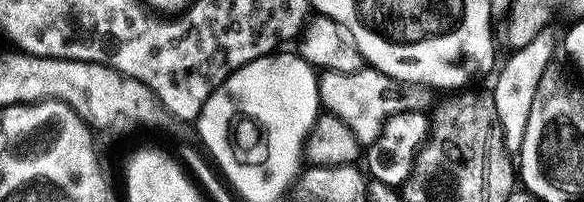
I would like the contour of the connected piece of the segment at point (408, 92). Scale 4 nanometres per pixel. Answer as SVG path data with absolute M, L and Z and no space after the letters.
M367 65L354 73L320 71L317 87L321 108L327 114L338 117L338 121L346 121L346 125L350 125L350 133L354 133L354 137L361 145L375 141L381 133L382 125L394 113L427 112L434 103L433 88L421 83L392 79L386 73Z

